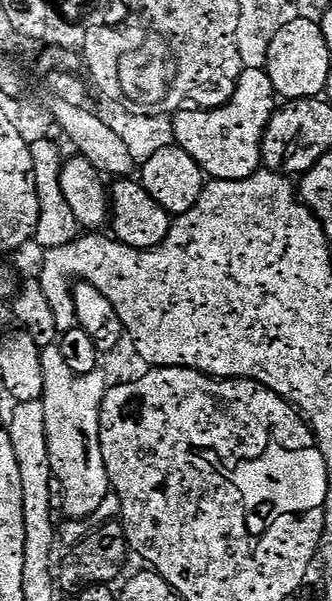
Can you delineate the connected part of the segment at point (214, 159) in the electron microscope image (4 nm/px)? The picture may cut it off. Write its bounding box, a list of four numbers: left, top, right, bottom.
[173,66,276,180]

